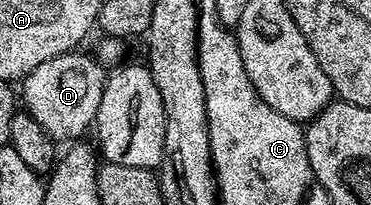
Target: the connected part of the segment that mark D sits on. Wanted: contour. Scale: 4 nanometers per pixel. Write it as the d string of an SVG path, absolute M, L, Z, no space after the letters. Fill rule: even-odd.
M82 52L60 54L51 60L43 60L20 83L19 98L25 101L24 113L30 114L53 137L54 143L64 144L79 140L91 130L97 121L99 100L103 96L107 70L96 57L89 58Z

